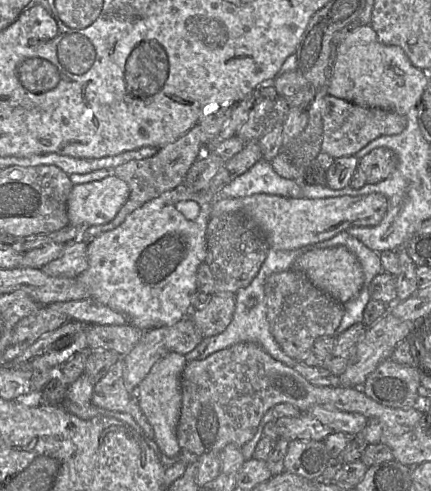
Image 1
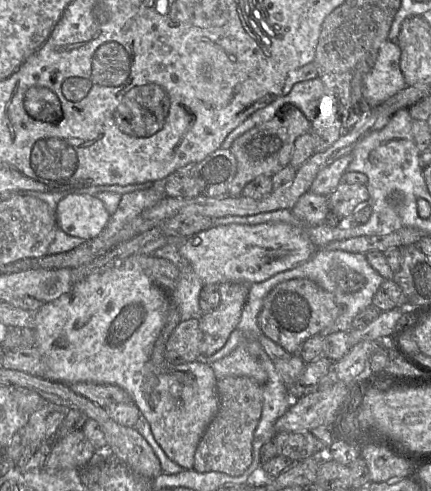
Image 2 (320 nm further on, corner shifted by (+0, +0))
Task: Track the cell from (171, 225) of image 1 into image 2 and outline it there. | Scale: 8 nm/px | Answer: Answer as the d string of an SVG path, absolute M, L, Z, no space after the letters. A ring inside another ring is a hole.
M126 258L121 263L115 263L114 266L111 266L108 269L103 269L88 276L82 281L75 283L67 293L64 293L57 299L43 305L35 312L35 321L35 346L39 349L46 363L47 377L49 378L47 380L64 384L91 382L119 386L128 393L131 400L138 408L141 416L149 423L155 441L166 456L176 464L180 465L184 470L193 469L197 446L207 427L218 412L219 397L217 393L217 379L211 365L197 360L190 363L173 365L164 357L166 343L176 326L181 322L179 309L174 301L174 292L167 292L165 289L159 287L148 277L145 271L140 268L140 263L128 262L128 259Z

